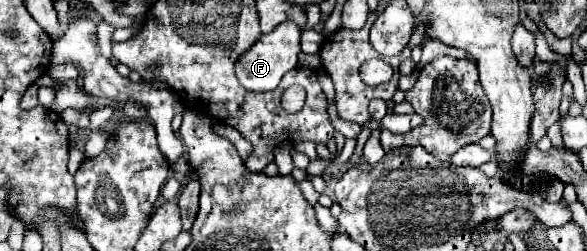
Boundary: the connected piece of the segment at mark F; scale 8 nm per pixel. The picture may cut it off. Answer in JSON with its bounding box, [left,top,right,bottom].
[236,23,300,93]

